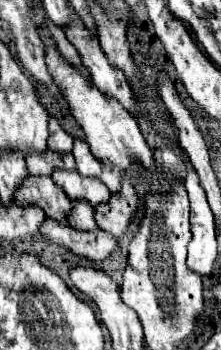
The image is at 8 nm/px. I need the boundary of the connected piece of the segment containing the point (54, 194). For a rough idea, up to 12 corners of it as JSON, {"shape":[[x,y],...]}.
{"shape":[[28,177],[16,203],[68,223],[72,201],[52,177]]}

